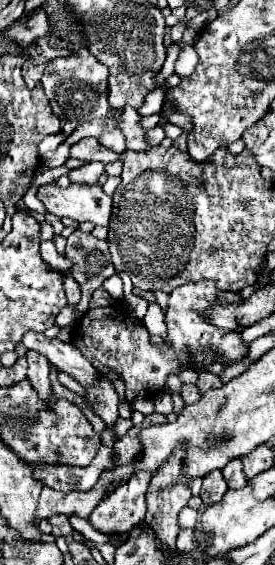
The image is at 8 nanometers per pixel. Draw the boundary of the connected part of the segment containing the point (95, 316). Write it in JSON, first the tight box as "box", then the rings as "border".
{"box":[72,280,248,402],"border":[[[212,280],[190,282],[176,288],[168,298],[166,308],[166,338],[162,344],[154,344],[150,340],[150,332],[144,328],[144,322],[130,314],[126,306],[120,302],[112,302],[102,308],[90,308],[76,326],[76,334],[72,338],[72,346],[82,352],[82,356],[90,362],[100,362],[102,366],[116,370],[120,376],[124,374],[126,382],[126,398],[130,402],[138,398],[152,398],[160,394],[166,386],[166,378],[170,374],[180,374],[182,368],[194,366],[210,366],[212,362],[220,362],[226,366],[240,364],[248,354],[248,344],[242,340],[242,330],[226,330],[216,328],[208,316],[204,316],[206,308],[212,306],[230,306],[242,304],[244,298],[238,292],[220,290]]]}

